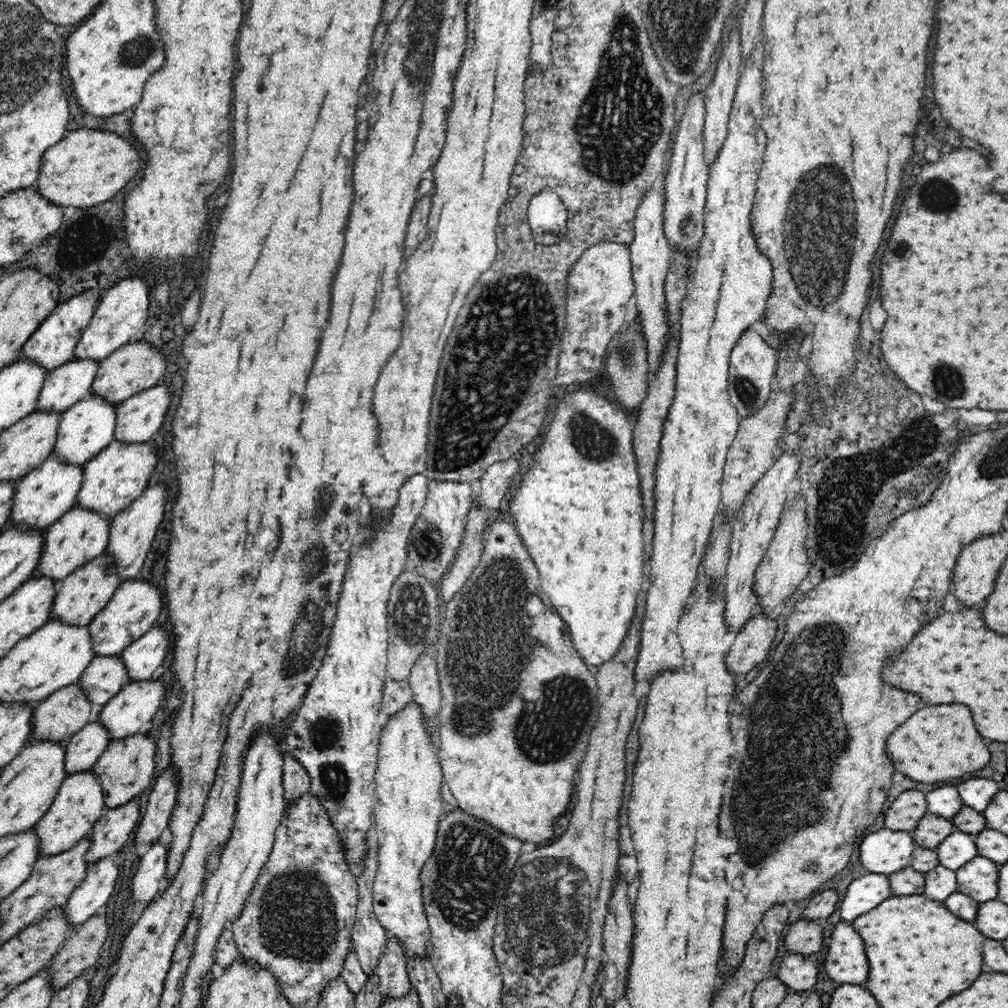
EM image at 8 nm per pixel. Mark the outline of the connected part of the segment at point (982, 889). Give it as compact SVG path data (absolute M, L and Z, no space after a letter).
M976 856L956 870L958 890L979 904L995 900L998 896L1000 865L984 856Z

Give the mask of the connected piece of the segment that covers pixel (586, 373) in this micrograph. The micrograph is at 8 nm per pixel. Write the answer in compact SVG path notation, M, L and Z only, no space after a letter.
M615 242L592 245L572 266L566 296L566 328L563 332L557 374L553 384L566 387L590 381L604 367L606 352L614 335L620 332L628 314L628 300L635 284L629 247Z

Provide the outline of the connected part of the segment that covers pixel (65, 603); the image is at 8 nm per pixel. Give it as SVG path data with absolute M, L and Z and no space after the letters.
M106 552L98 555L60 581L61 587L54 600L52 617L64 619L70 624L89 625L96 614L102 612L123 581L122 575L116 571L116 559Z

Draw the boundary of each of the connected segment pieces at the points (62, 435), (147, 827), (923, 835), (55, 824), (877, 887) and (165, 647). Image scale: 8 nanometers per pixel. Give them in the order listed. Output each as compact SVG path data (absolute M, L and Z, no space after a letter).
M92 393L85 399L76 402L71 408L64 411L60 420L60 429L58 430L58 441L52 453L56 453L62 461L66 463L78 463L80 465L86 464L89 460L92 460L96 454L110 445L116 437L116 428L118 420L118 413L116 410L120 404L113 404L110 400Z
M168 763L161 774L155 778L154 787L149 795L142 822L135 834L135 845L142 842L158 842L167 833L172 810L178 800L180 790L180 769L174 763Z
M928 812L912 833L917 845L936 850L955 830L952 820Z
M88 769L67 775L52 806L34 826L41 841L41 856L56 856L73 848L73 845L92 833L92 828L107 810L106 795L94 770Z
M868 872L849 885L840 906L841 918L844 921L854 920L888 900L892 894L888 875Z
M155 625L135 642L132 642L120 657L124 659L130 680L149 679L158 666L164 664L164 660L170 656L172 650L173 634L170 627Z

